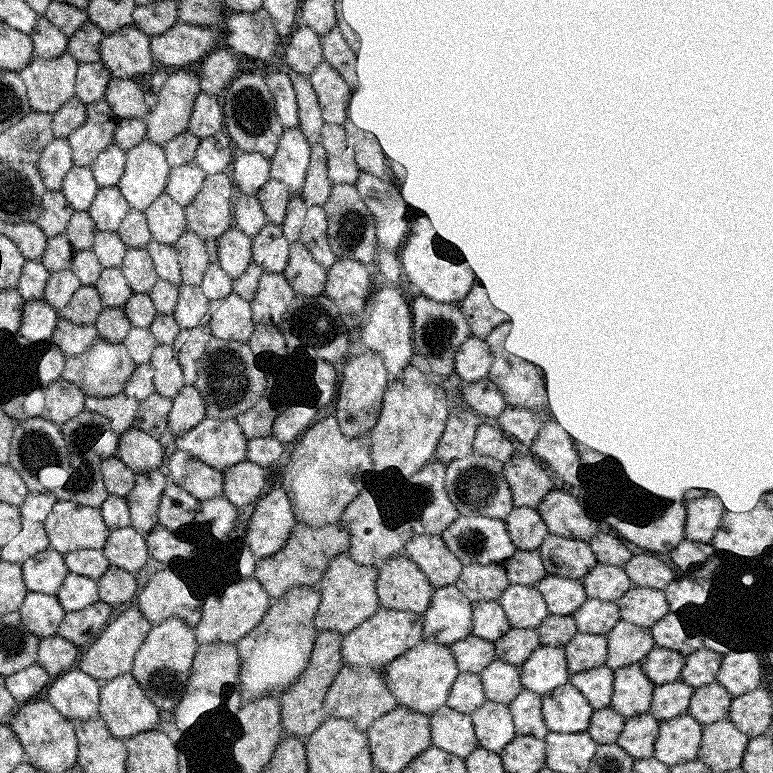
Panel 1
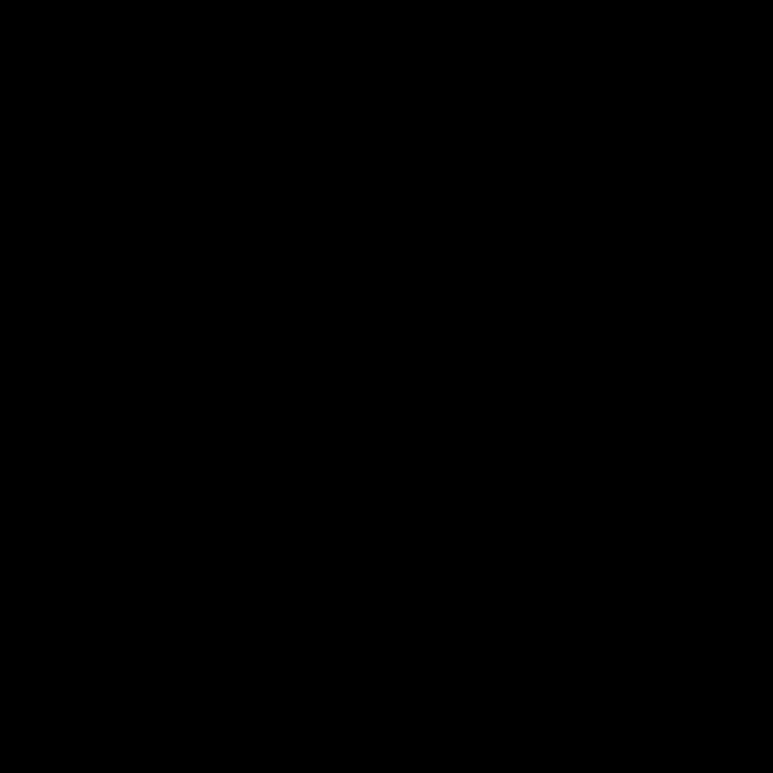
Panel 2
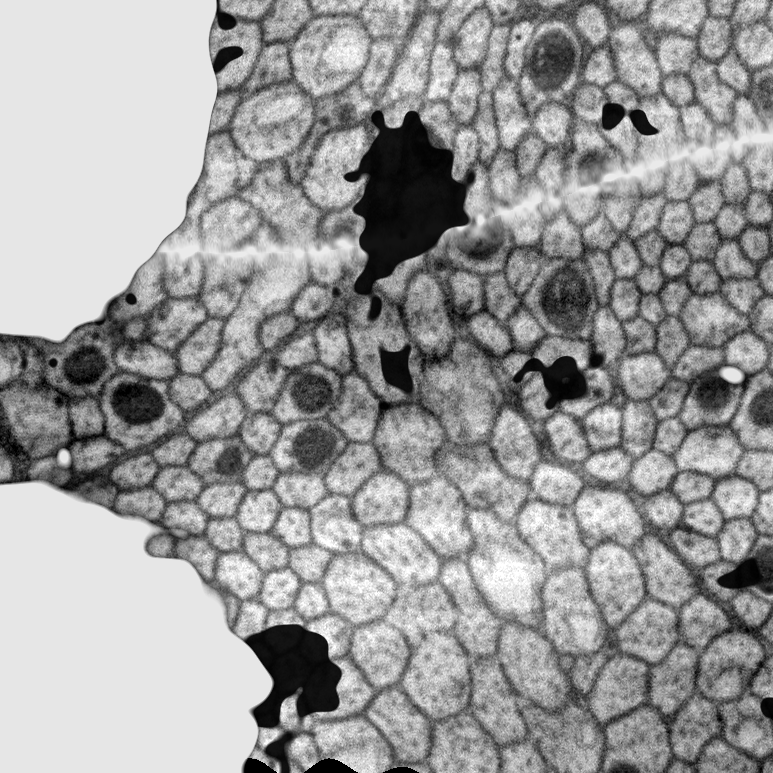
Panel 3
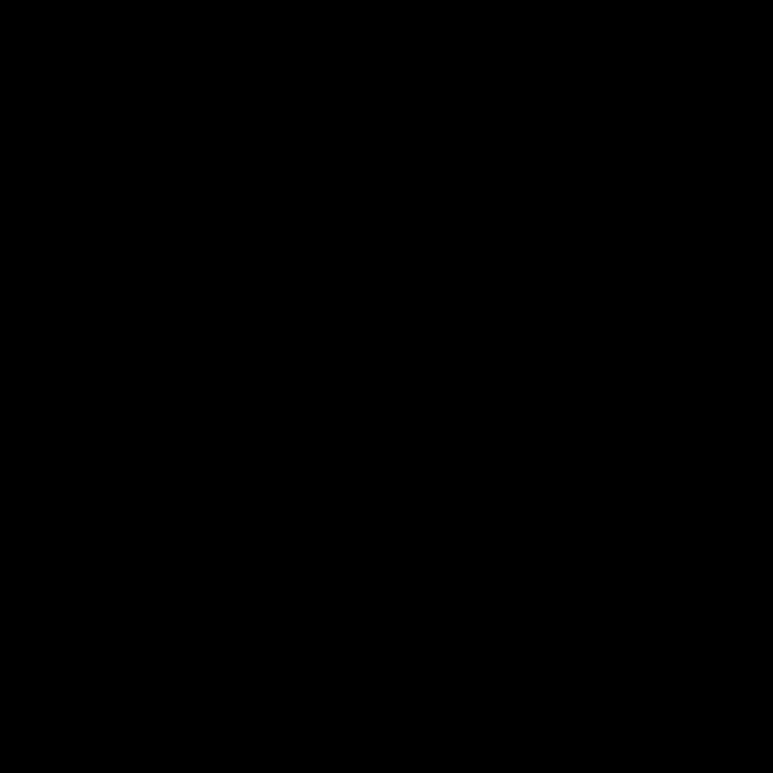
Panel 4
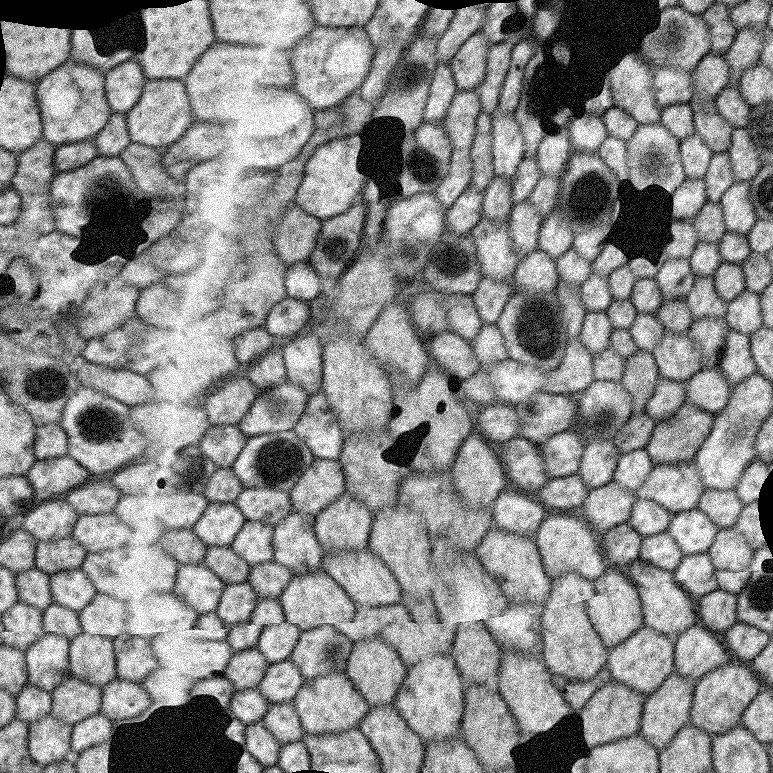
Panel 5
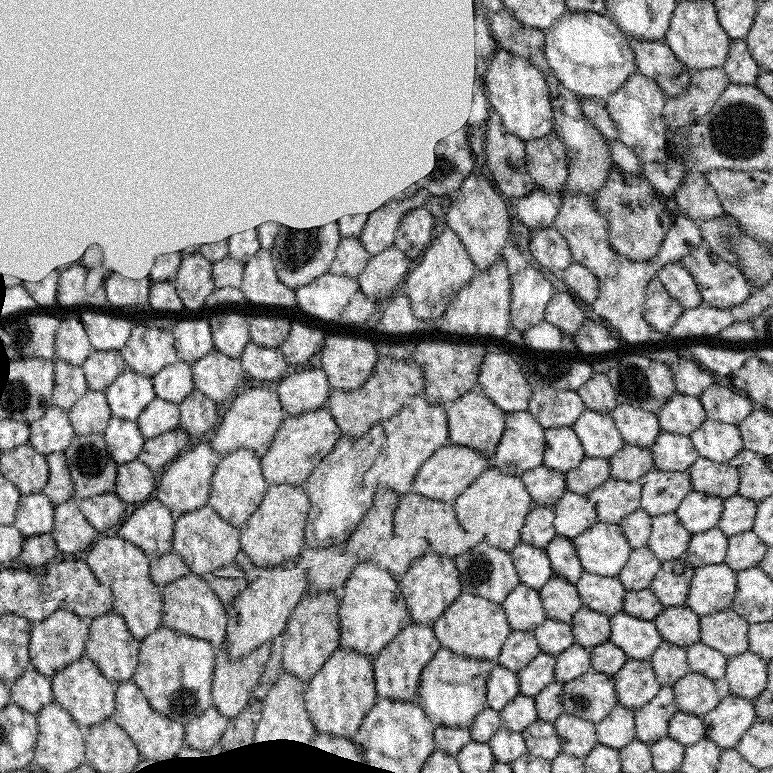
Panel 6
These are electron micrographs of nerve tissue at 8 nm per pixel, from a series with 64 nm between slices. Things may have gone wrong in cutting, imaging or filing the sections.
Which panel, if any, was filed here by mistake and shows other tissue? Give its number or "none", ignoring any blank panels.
none

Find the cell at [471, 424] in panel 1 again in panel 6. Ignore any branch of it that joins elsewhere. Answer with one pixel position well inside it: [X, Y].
[528, 293]

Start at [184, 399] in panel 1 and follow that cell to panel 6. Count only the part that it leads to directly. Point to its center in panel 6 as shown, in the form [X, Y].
[259, 283]

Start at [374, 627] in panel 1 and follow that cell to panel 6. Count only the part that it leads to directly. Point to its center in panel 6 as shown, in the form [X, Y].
[444, 474]

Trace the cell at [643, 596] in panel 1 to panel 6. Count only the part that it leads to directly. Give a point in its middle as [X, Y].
[716, 442]

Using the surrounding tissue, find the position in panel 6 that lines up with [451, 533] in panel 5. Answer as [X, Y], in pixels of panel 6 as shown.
[367, 413]

